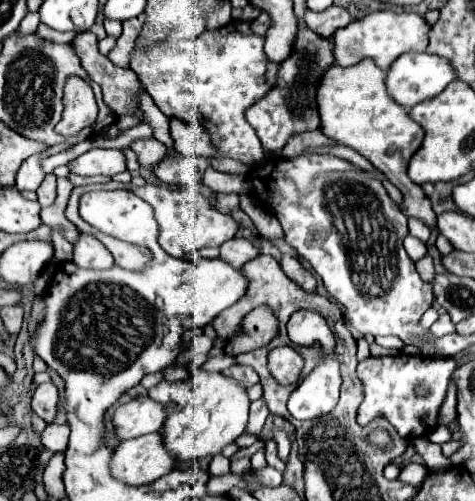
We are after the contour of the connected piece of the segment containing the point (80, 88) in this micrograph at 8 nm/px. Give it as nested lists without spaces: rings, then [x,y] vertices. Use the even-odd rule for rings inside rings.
[[[71,77],[64,86],[63,94],[63,119],[55,126],[55,131],[65,137],[71,137],[83,129],[95,123],[97,119],[97,103],[91,87]]]

